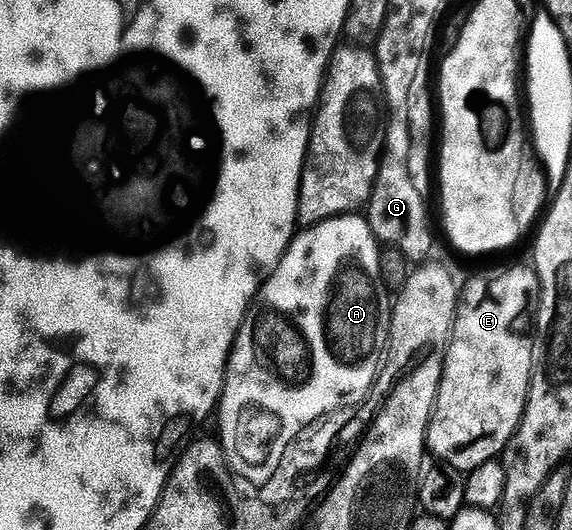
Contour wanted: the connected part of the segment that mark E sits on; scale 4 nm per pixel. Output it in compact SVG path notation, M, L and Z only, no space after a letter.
M530 264L511 265L508 269L491 269L488 273L479 273L471 277L461 289L459 307L455 310L455 326L451 329L451 339L447 342L446 357L443 361L443 378L439 394L435 400L435 409L431 412L431 422L427 428L427 448L430 456L435 456L436 462L460 471L470 471L481 467L481 463L496 460L511 442L511 437L523 418L527 406L527 396L531 390L531 372L535 366L535 343L533 340L533 326L537 321L537 302L539 300L539 275Z

